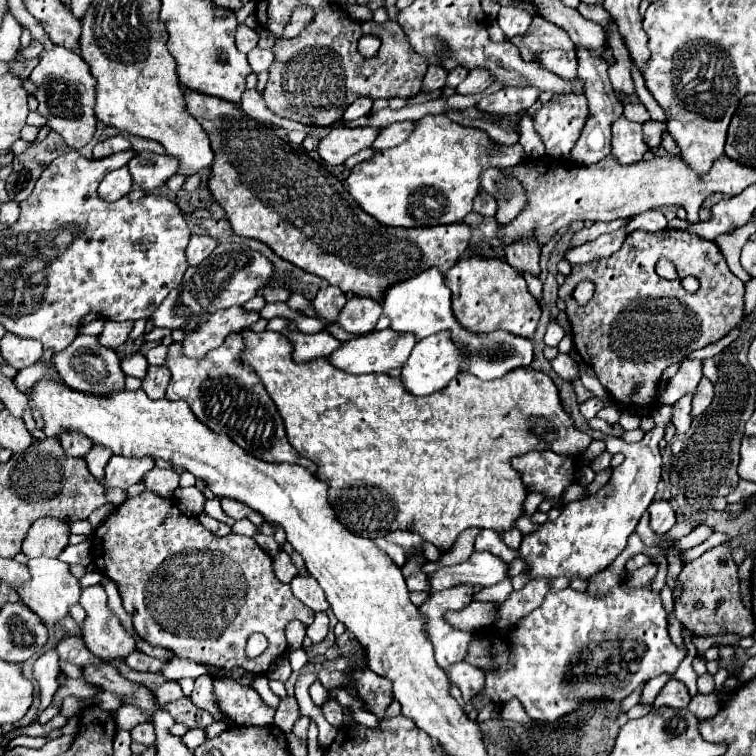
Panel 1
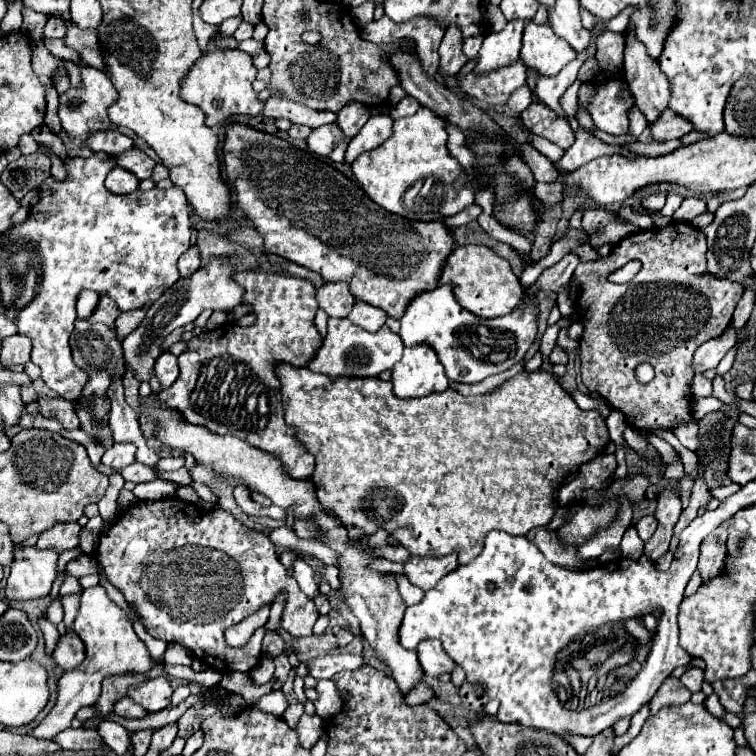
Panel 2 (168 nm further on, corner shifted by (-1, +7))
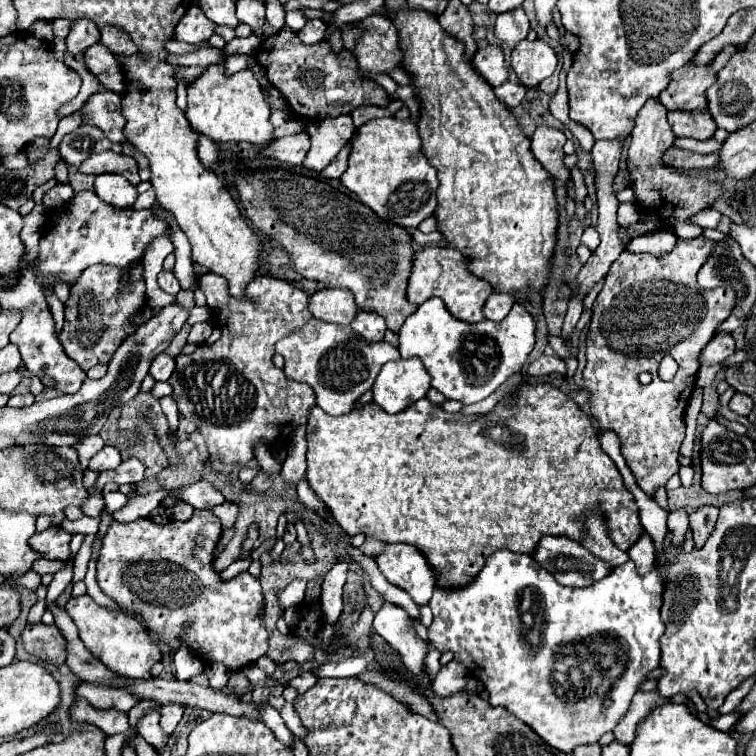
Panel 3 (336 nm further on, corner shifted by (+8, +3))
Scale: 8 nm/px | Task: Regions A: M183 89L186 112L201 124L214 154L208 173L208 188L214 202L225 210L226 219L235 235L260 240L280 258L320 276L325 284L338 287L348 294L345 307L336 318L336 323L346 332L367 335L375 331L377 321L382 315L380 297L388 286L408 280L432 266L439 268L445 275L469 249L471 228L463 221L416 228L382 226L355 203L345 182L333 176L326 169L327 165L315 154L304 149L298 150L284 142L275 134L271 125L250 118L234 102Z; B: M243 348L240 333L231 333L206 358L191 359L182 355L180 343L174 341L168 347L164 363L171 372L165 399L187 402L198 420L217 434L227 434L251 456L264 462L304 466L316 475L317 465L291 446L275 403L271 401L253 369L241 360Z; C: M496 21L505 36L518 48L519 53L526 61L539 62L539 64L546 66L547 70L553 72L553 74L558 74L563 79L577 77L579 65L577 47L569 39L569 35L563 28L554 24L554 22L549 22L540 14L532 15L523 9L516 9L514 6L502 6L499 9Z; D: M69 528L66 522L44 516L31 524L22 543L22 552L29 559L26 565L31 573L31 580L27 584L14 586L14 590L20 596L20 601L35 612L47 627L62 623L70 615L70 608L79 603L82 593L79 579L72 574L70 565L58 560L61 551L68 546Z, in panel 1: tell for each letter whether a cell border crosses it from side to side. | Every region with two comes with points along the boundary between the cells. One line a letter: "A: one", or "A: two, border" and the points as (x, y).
A: two, border (348, 294), (367, 295), (379, 301)
B: one
C: two, border (533, 15), (527, 29), (510, 39)
D: two, border (57, 558), (37, 556), (29, 559)

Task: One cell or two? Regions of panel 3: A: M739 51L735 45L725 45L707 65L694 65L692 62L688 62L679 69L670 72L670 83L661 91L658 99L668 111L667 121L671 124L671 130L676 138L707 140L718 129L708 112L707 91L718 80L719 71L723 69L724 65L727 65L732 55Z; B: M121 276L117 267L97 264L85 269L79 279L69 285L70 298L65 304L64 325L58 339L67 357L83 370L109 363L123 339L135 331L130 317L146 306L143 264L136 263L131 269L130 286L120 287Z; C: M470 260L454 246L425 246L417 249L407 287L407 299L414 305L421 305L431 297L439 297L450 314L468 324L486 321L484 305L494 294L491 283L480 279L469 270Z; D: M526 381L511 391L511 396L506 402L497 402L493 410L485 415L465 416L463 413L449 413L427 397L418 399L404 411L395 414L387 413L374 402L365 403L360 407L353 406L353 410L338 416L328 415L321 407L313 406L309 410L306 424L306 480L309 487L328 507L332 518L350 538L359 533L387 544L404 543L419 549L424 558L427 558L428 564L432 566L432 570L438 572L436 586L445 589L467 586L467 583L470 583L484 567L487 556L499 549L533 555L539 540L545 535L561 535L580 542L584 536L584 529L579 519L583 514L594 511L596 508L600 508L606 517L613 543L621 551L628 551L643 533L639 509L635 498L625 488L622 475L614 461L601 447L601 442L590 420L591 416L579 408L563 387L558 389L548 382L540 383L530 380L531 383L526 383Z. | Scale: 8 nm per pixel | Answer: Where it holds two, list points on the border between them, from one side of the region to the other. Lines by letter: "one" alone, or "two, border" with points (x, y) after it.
A: two, border (668, 112), (671, 110), (707, 112)
B: one
C: one
D: one

